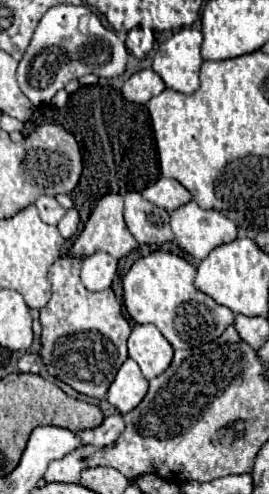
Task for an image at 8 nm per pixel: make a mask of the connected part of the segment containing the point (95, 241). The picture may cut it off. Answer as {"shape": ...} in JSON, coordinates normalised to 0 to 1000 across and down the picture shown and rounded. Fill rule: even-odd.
{"shape":[[[442,391],[387,395],[335,431],[305,472],[268,496],[268,516],[327,520],[357,508],[394,508],[446,524],[513,500],[506,484],[461,451],[457,397]]]}

